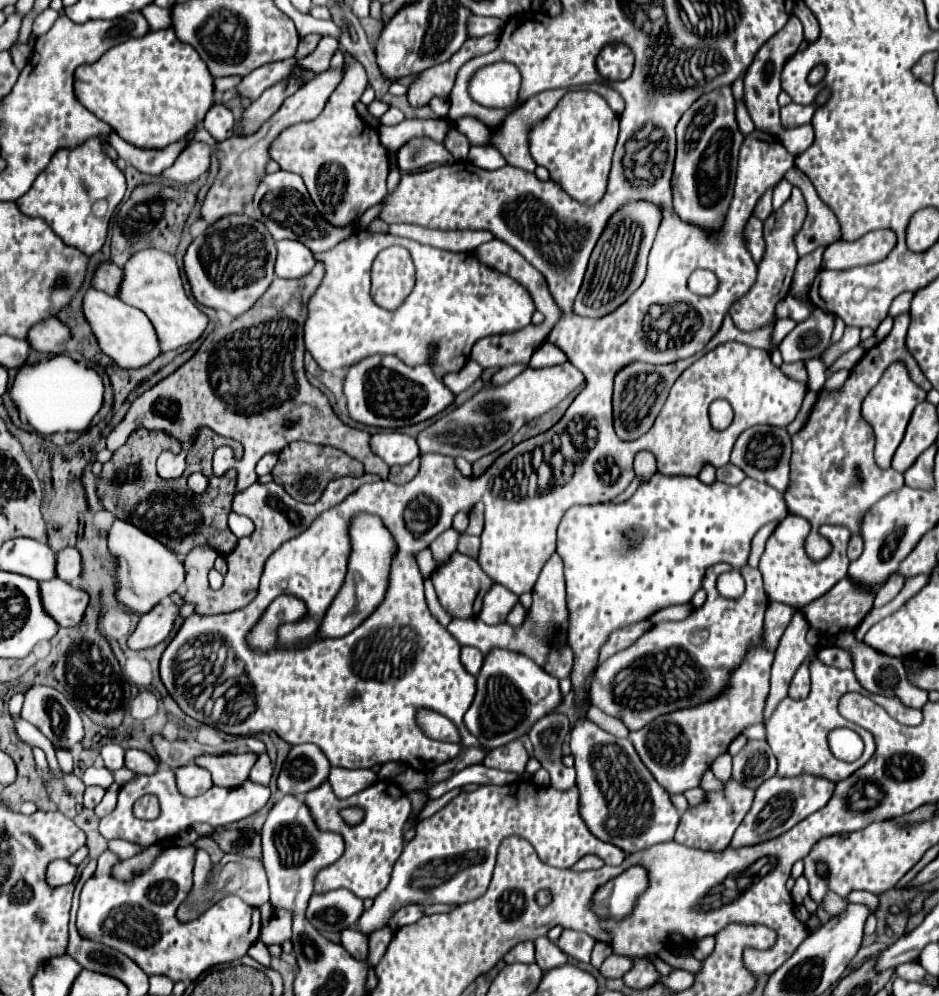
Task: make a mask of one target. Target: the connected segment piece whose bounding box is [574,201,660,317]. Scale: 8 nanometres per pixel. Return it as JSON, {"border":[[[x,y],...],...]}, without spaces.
{"border":[[[632,203],[622,207],[606,225],[600,241],[596,243],[586,269],[584,283],[574,303],[574,311],[582,317],[602,317],[618,309],[644,281],[646,259],[660,225],[660,209],[652,203]]]}

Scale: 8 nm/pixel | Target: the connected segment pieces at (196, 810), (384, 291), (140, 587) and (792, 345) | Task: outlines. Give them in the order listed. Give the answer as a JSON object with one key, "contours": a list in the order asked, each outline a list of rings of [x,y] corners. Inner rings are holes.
{"contours":[[[[161,768],[152,775],[138,775],[132,783],[128,783],[128,787],[120,789],[118,795],[118,807],[100,821],[100,833],[106,839],[126,839],[138,845],[154,845],[154,843],[164,843],[170,841],[178,835],[178,831],[188,829],[192,823],[208,823],[214,829],[216,827],[224,827],[230,825],[234,821],[246,819],[248,815],[260,811],[266,801],[270,797],[270,789],[252,781],[244,781],[240,787],[236,789],[224,789],[224,787],[212,787],[210,791],[206,791],[204,795],[196,797],[196,799],[188,799],[184,795],[180,795],[172,769]],[[142,795],[156,795],[160,801],[160,817],[156,821],[140,821],[134,817],[132,813],[132,805],[136,799],[140,799]]],[[[390,247],[372,265],[372,299],[382,309],[398,309],[415,284],[415,267],[406,249]]],[[[116,519],[112,523],[108,531],[108,549],[116,559],[116,599],[136,613],[150,611],[184,583],[184,565],[178,563],[176,555],[126,521]]],[[[814,307],[808,319],[798,323],[780,343],[780,353],[784,357],[784,363],[792,361],[808,361],[810,357],[816,357],[830,345],[830,335],[834,331],[834,319],[836,315]]]]}

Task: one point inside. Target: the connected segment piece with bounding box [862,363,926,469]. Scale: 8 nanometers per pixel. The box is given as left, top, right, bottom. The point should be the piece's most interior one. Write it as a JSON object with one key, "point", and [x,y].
{"point":[888,408]}

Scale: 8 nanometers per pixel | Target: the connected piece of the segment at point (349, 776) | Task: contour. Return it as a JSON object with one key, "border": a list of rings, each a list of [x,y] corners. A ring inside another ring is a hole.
{"border":[[[332,769],[328,783],[332,785],[334,795],[346,799],[370,785],[374,785],[378,777],[370,769]]]}

